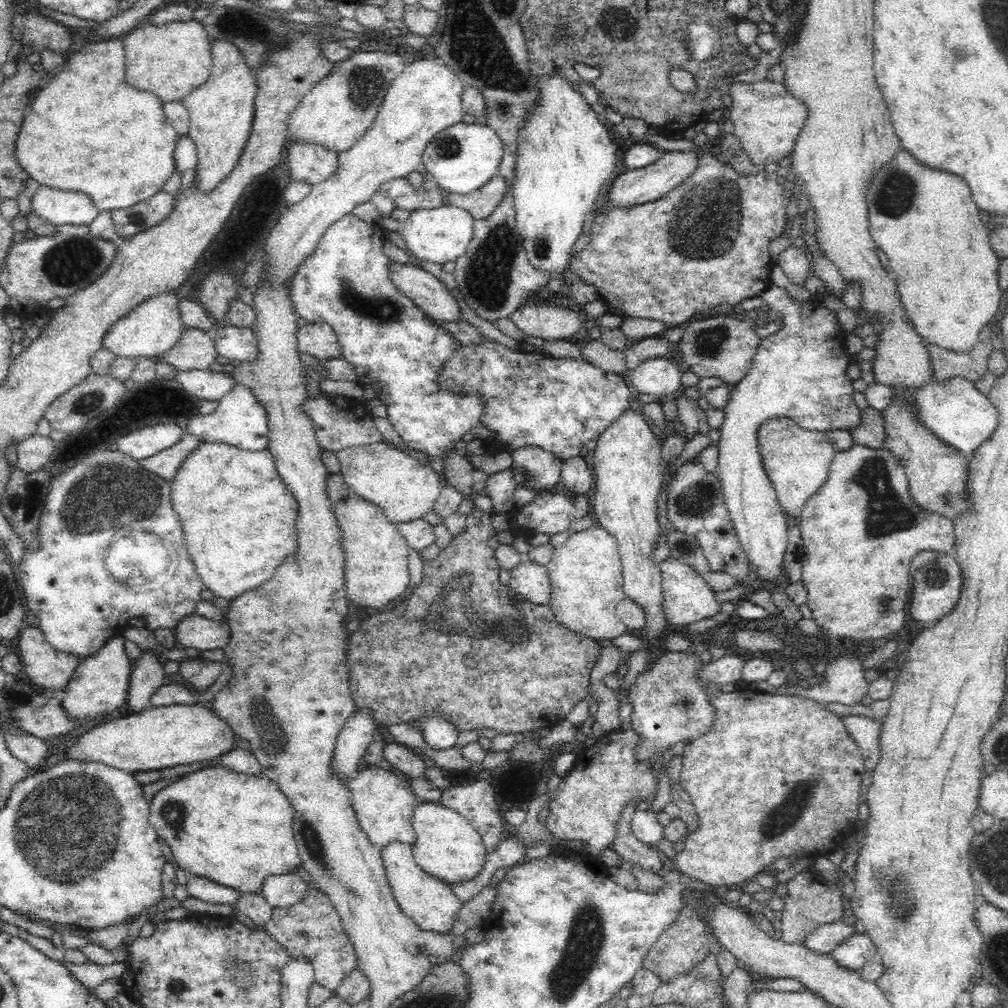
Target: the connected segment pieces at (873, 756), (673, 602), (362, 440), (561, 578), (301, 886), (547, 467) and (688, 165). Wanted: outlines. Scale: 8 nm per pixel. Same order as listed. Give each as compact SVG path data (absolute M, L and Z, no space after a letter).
M848 714L840 716L846 731L856 741L864 758L866 769L873 772L880 761L880 735L882 724L867 716Z
M670 557L659 564L661 570L662 612L665 619L670 621L673 631L681 631L686 626L694 624L704 618L712 618L718 614L720 603L714 599L710 585L690 565Z
M321 390L317 398L306 396L304 412L308 413L310 420L313 421L313 428L316 430L315 437L321 451L330 451L336 455L337 452L346 447L386 443L388 441L372 421L371 411L367 404L359 399L350 399Z
M597 523L574 532L561 547L554 550L545 567L551 582L548 605L558 623L594 641L610 641L629 632L615 611L622 599L626 598L620 560L618 541Z
M297 872L270 875L263 880L261 894L273 908L288 908L306 896L308 883Z
M522 446L510 450L513 458L512 474L518 486L536 493L556 489L560 484L560 460L555 454L536 446Z
M697 151L662 152L662 155L654 164L637 170L629 170L618 176L614 184L610 186L608 194L609 207L631 208L636 204L644 204L660 197L666 196L672 189L678 188L698 168L699 154Z

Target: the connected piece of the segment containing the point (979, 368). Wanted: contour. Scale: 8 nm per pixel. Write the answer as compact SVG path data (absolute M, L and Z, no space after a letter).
M990 325L982 328L979 341L969 353L954 353L932 344L926 344L931 356L933 378L937 381L949 381L951 377L963 377L975 384L984 377L989 354L993 350L990 337Z

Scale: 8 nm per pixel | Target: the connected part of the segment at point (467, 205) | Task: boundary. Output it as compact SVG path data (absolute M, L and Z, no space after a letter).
M492 176L478 191L470 192L469 195L447 194L444 203L465 209L473 220L487 218L504 199L510 186L502 176Z

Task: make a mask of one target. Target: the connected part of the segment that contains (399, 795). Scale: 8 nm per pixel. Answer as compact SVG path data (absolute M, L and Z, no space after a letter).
M369 766L357 772L357 776L347 785L351 790L351 806L354 807L359 826L374 847L382 849L396 840L414 844L416 833L412 826L412 815L419 799L404 778L396 776L391 768Z

